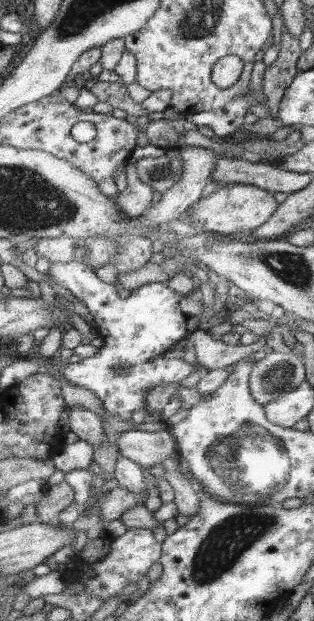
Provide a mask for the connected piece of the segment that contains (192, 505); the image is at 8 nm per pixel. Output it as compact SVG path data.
M177 457L162 460L160 466L165 470L163 479L170 483L176 493L173 503L177 506L178 514L191 518L191 516L198 514L201 505L199 494L196 492L198 483L190 480L184 474L183 469L178 470L176 460Z

